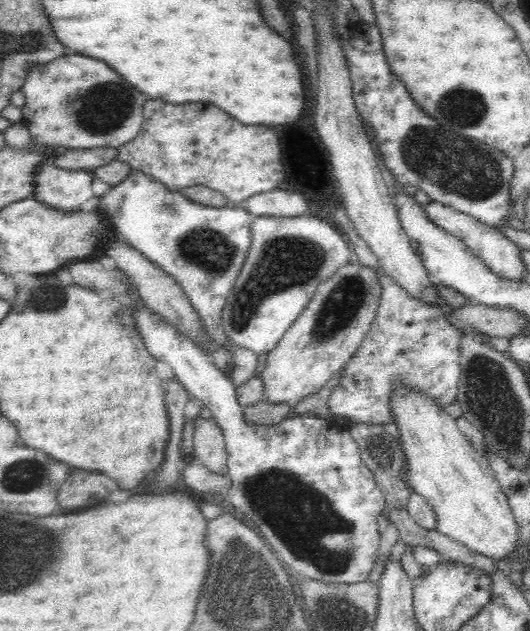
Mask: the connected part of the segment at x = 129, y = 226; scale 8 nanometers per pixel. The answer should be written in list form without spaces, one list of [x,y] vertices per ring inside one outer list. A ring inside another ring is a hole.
[[[135,170],[124,183],[100,197],[98,207],[110,215],[110,226],[116,235],[122,235],[182,285],[210,337],[232,348],[219,324],[220,314],[250,252],[255,216],[244,207],[210,208],[196,204],[180,191],[172,192]]]

